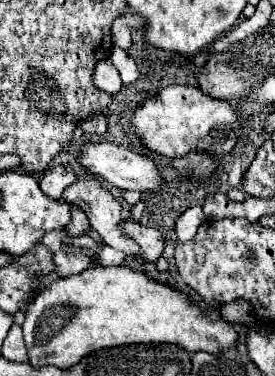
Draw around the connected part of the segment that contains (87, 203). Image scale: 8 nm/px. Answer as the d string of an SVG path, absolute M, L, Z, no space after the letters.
M93 176L79 178L63 192L61 198L79 206L87 214L91 226L99 232L103 242L117 250L123 250L127 256L139 258L139 246L133 240L125 238L119 228L121 202L107 188L103 188L99 180Z

